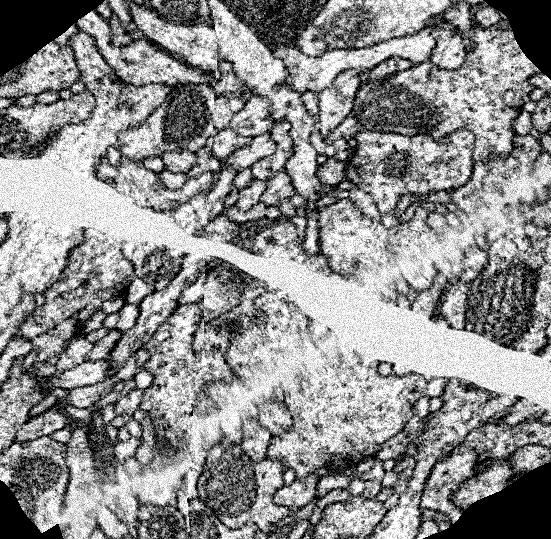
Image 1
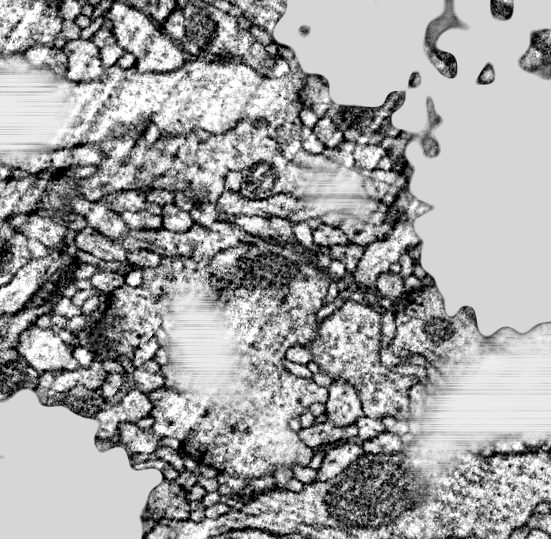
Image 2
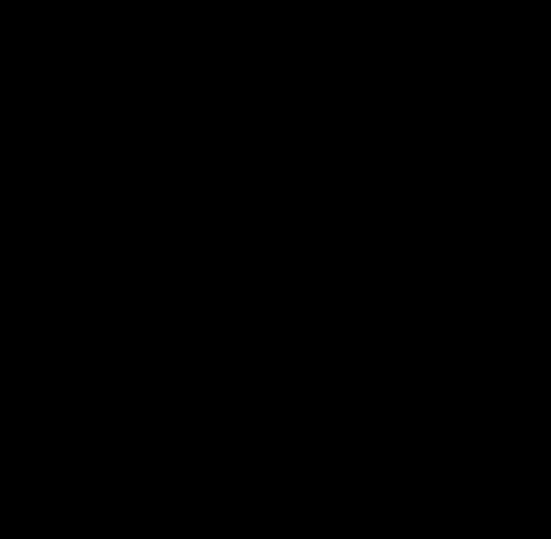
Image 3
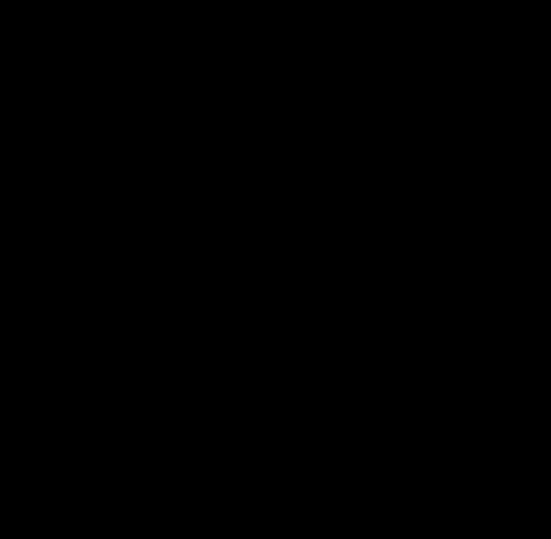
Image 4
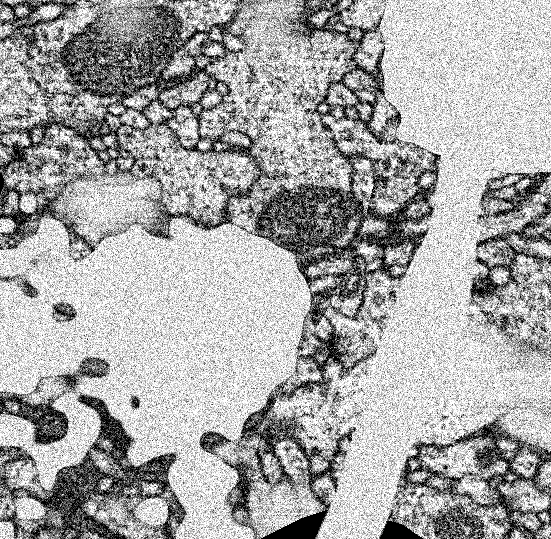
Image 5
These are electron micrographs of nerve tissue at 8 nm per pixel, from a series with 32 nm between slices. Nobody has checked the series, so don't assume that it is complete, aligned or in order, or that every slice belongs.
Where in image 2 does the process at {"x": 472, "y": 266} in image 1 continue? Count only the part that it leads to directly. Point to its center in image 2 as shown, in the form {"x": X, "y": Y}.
{"x": 387, "y": 442}

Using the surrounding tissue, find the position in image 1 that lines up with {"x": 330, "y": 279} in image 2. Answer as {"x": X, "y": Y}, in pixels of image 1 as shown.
{"x": 289, "y": 217}

